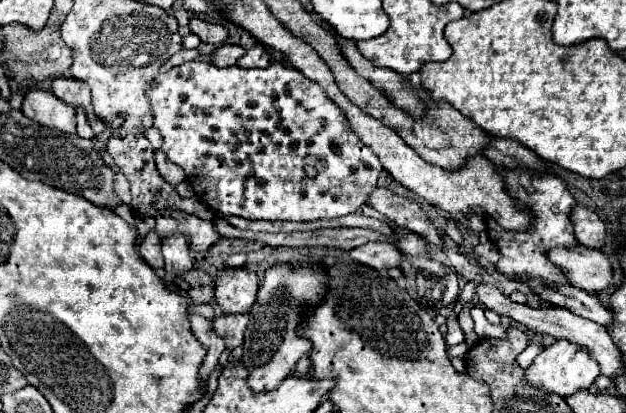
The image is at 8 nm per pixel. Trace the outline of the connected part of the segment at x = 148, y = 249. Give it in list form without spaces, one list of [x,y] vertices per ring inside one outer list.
[[[151,230],[143,242],[139,244],[139,254],[143,256],[143,260],[153,268],[153,270],[159,270],[163,268],[163,256],[161,256],[161,238],[155,234],[155,230]]]

